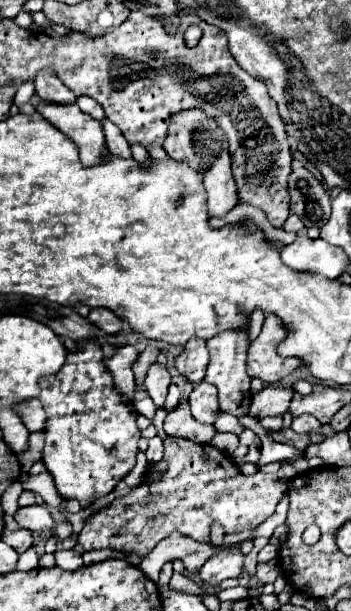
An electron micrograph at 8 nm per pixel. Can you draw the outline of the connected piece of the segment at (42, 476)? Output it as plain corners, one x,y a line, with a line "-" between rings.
45,471
35,476
30,476
22,472
20,482
24,484
26,490
38,494
46,504
50,504
50,506
54,506
54,508
60,506
62,496
56,492
56,488
54,488
54,484
52,484
52,476
49,472

